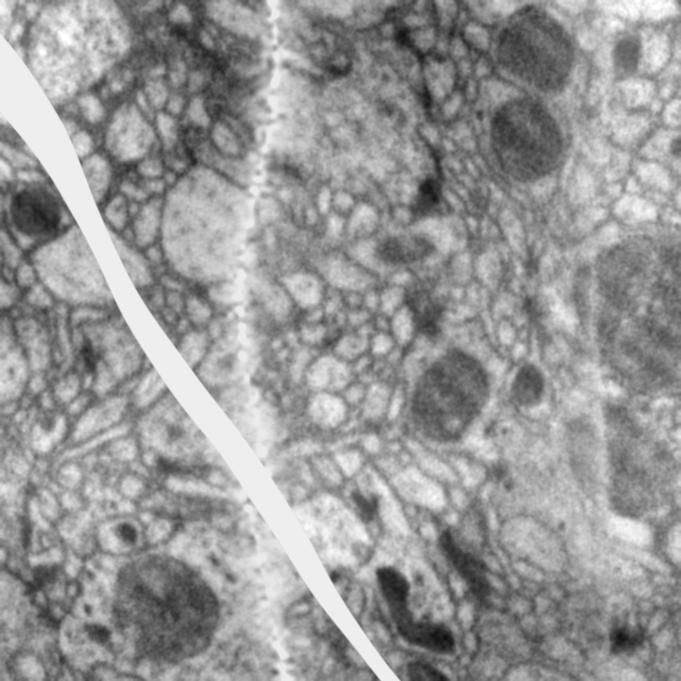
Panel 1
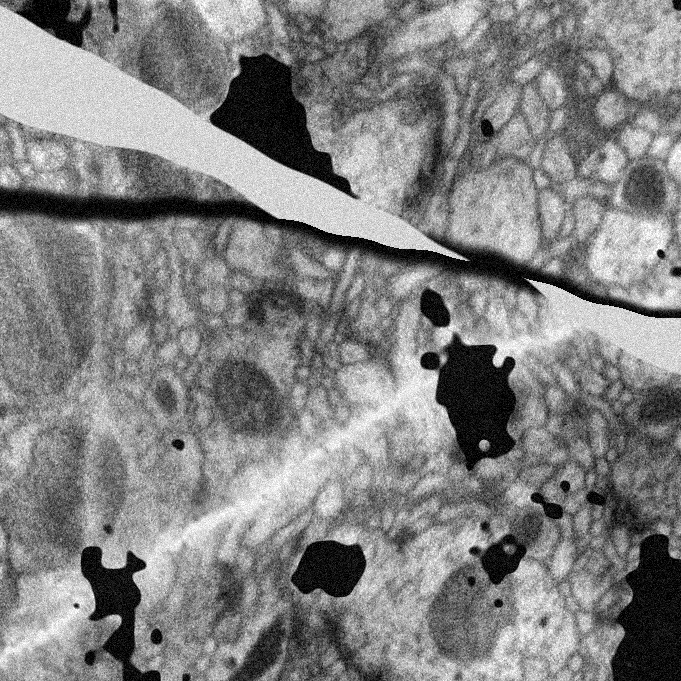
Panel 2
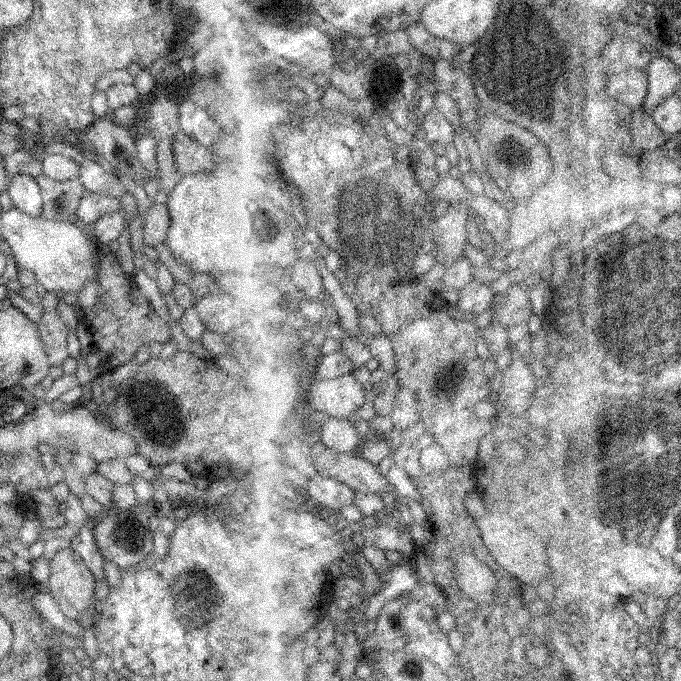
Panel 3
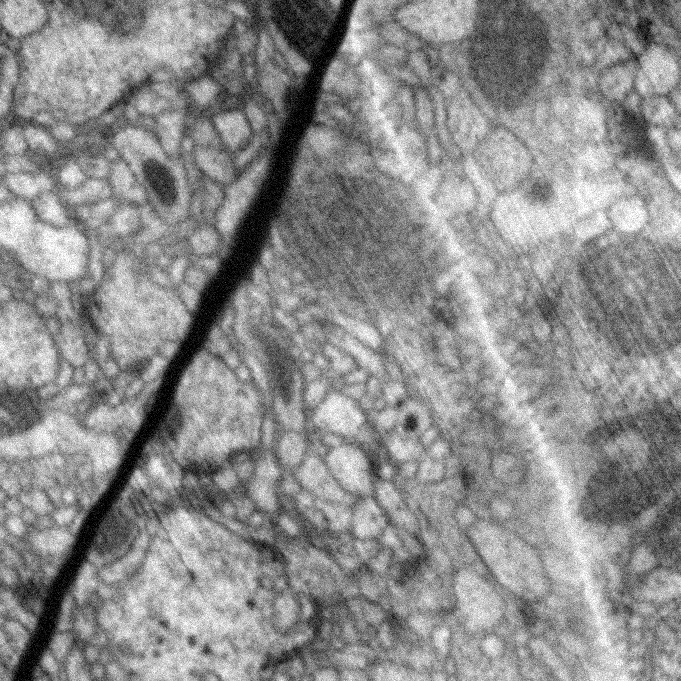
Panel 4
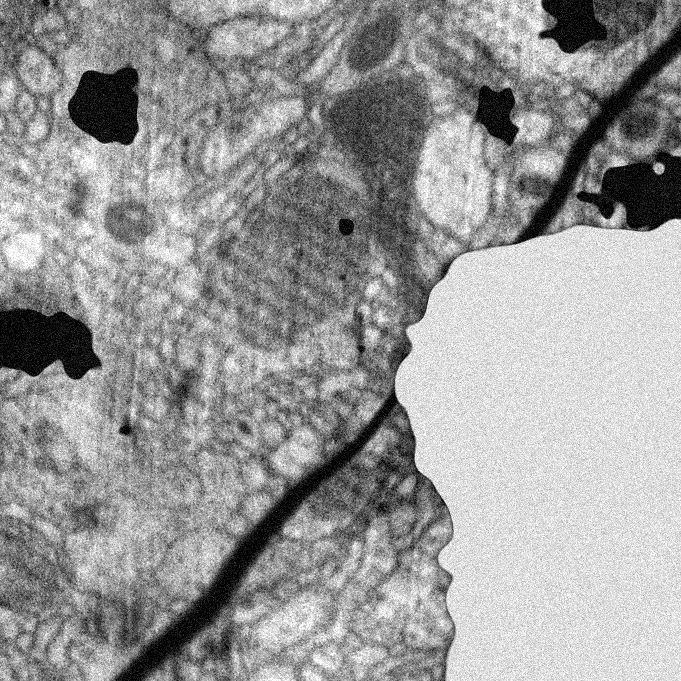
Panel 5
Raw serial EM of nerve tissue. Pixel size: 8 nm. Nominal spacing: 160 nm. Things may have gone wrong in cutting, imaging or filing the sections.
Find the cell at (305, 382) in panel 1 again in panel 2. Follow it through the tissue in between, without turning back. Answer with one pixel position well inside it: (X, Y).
(371, 382)

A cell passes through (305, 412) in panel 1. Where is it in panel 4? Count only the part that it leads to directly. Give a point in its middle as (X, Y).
(350, 467)

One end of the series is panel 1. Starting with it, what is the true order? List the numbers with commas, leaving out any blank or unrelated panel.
1, 2, 3, 4, 5

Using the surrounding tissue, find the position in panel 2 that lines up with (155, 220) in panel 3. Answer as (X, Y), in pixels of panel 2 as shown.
(542, 207)

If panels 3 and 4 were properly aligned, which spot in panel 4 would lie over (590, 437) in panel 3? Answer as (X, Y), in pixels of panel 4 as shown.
(579, 436)

